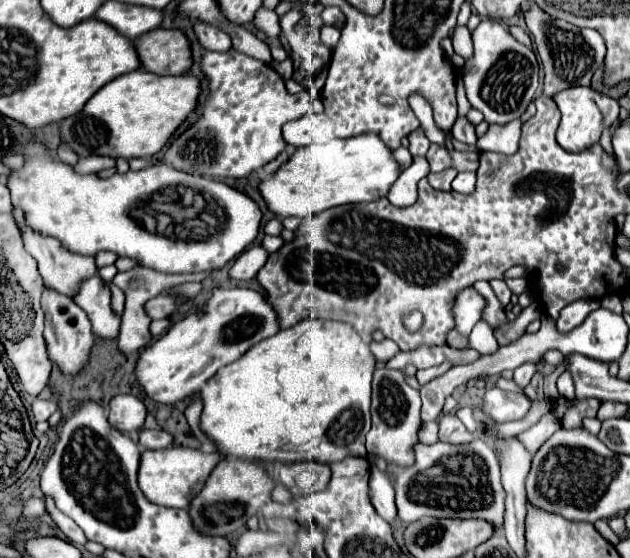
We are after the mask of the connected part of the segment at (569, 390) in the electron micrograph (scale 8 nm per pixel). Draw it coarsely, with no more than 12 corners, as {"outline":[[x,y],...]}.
{"outline":[[567,371],[559,375],[557,389],[561,397],[575,395],[573,379]]}

